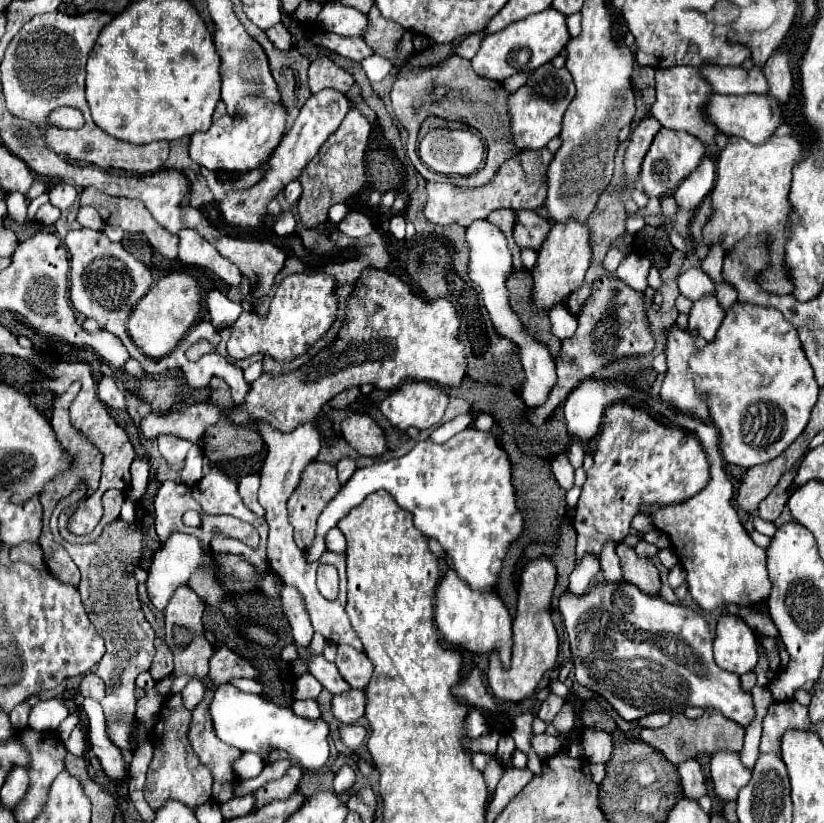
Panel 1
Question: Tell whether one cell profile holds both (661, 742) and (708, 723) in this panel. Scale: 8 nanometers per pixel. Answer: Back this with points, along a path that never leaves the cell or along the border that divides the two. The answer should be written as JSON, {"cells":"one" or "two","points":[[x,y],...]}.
{"cells":"one","points":[[686,732]]}

